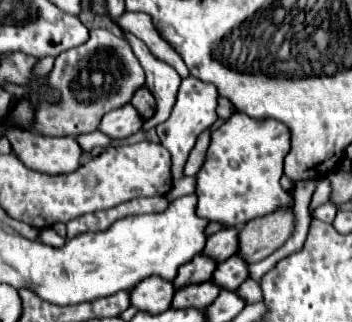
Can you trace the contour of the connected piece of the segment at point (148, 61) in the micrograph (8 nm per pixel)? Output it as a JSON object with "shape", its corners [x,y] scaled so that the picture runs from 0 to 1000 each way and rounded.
{"shape":[[[355,106],[355,118],[372,137],[384,174],[395,180],[418,230],[418,273],[446,304],[446,348],[406,385],[406,404],[423,404],[423,398],[440,398],[452,379],[463,379],[463,366],[474,366],[474,354],[486,348],[486,329],[497,323],[503,273],[514,261],[514,236],[497,224],[491,205],[446,186],[395,118],[366,106]]]}

